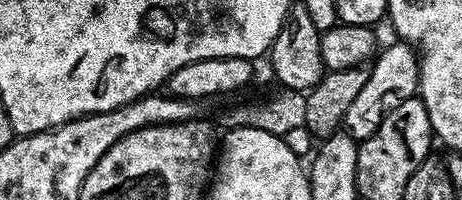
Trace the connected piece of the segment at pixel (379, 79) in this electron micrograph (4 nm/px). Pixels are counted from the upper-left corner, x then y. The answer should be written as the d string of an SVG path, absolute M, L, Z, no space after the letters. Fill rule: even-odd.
M394 42L387 49L374 57L367 73L365 90L353 98L349 110L345 110L342 127L348 136L357 142L369 139L377 130L377 126L401 102L412 99L419 91L419 56L414 48L406 42ZM383 52L383 53L382 53ZM375 64L375 65L374 65Z

